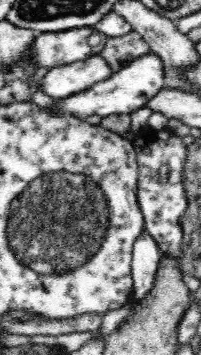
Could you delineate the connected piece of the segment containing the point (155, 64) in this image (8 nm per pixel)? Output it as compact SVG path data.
M148 53L130 63L126 69L112 73L105 80L99 81L84 91L58 99L54 105L45 107L48 114L56 118L80 118L86 120L91 115L99 115L105 118L109 115L132 114L134 111L144 108L147 99L150 99L160 88L164 87L165 69L163 63L154 54Z

